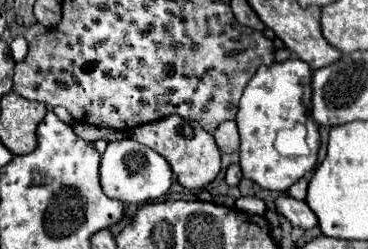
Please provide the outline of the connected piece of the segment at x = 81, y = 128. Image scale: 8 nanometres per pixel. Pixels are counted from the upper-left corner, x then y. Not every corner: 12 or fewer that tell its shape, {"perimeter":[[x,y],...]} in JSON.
{"perimeter":[[75,122],[73,130],[85,142],[99,138],[111,142],[127,136],[107,128]]}

